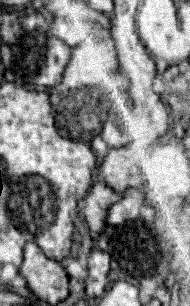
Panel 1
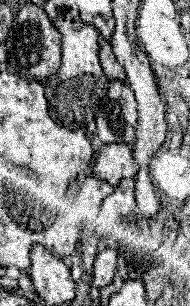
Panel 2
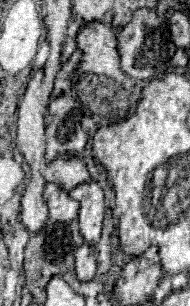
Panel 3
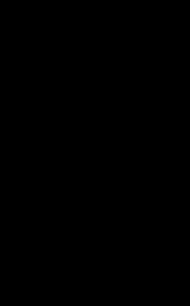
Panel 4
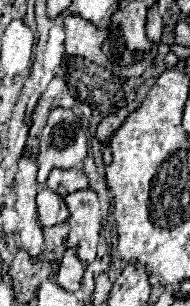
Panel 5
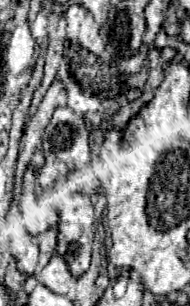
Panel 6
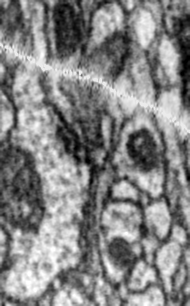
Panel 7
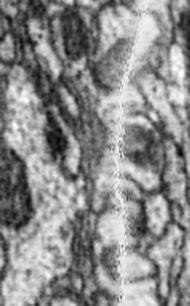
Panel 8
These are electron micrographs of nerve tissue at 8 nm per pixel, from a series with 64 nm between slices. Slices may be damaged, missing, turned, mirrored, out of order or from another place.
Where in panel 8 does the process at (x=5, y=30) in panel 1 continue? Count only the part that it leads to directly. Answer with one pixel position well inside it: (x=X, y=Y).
(x=7, y=51)

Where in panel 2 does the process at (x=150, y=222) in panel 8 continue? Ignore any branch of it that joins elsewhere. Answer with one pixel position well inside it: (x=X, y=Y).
(x=122, y=203)

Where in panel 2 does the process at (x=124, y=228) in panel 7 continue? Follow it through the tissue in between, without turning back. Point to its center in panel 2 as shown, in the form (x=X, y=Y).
(x=92, y=193)

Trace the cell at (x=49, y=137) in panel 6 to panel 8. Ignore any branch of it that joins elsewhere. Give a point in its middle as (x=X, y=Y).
(x=135, y=148)

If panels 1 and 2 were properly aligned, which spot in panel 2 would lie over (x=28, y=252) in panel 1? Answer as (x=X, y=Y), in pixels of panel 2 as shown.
(x=31, y=249)

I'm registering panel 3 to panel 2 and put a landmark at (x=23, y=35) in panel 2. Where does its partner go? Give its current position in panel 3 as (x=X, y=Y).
(x=161, y=38)

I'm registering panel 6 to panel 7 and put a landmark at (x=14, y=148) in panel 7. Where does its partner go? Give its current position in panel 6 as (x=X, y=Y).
(x=176, y=147)

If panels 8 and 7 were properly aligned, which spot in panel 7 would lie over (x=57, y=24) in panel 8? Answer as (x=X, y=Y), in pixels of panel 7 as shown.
(x=50, y=15)

